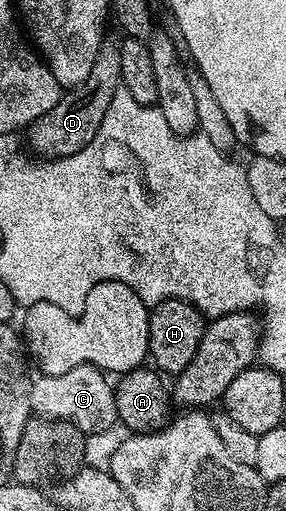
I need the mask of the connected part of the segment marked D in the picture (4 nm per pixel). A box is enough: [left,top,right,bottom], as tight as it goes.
[26,42,122,159]

